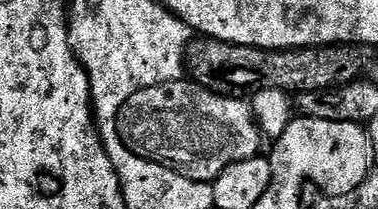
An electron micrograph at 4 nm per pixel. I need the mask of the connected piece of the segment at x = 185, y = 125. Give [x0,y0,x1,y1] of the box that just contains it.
[119,80,261,184]

